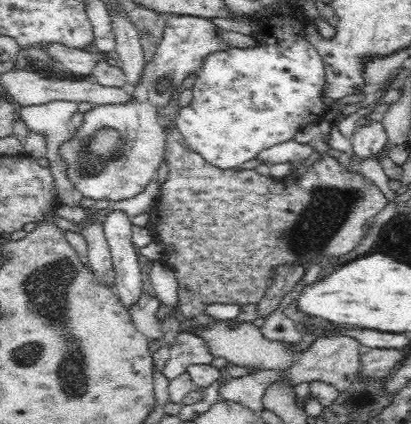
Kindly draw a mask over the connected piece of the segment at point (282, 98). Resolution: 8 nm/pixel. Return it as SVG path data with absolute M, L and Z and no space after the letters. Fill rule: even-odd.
M276 40L274 44L266 42L266 44L256 45L256 48L232 48L228 46L221 51L210 53L196 71L196 82L192 88L192 100L186 106L180 106L178 114L171 121L172 125L177 128L180 133L181 140L185 142L190 150L199 154L208 164L221 169L232 169L239 167L244 162L258 157L262 149L274 146L276 143L294 139L294 134L300 132L305 127L317 123L323 114L329 110L328 104L322 101L324 97L321 94L323 87L323 64L321 63L318 52L316 52L307 40L294 40L294 42L286 42L286 40Z

